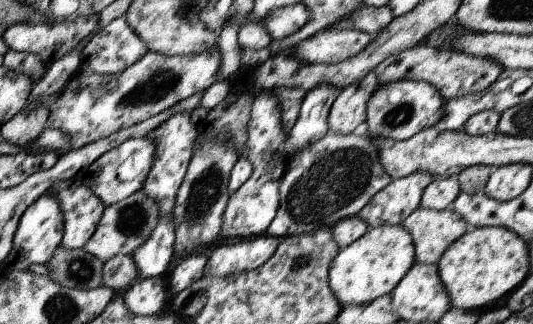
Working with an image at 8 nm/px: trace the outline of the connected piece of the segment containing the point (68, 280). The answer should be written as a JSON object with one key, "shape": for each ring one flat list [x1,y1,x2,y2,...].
{"shape":[[58,246,54,256,46,262,48,277,54,285,79,290,93,290,103,286,103,263,82,249,70,250]]}

